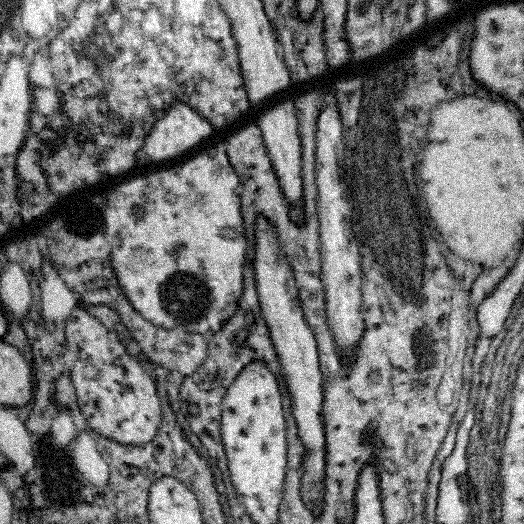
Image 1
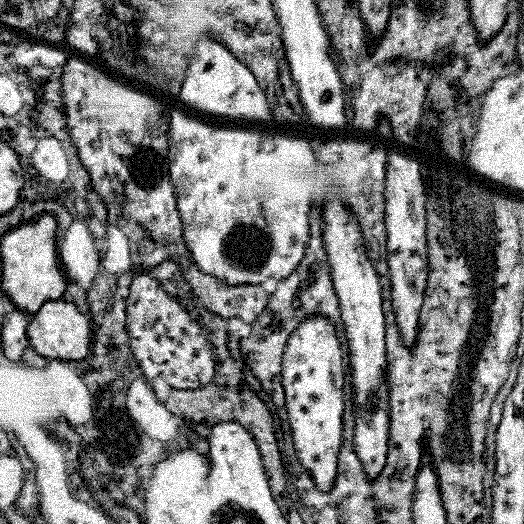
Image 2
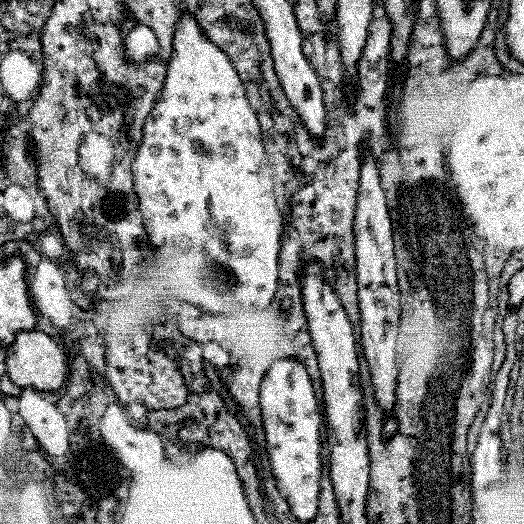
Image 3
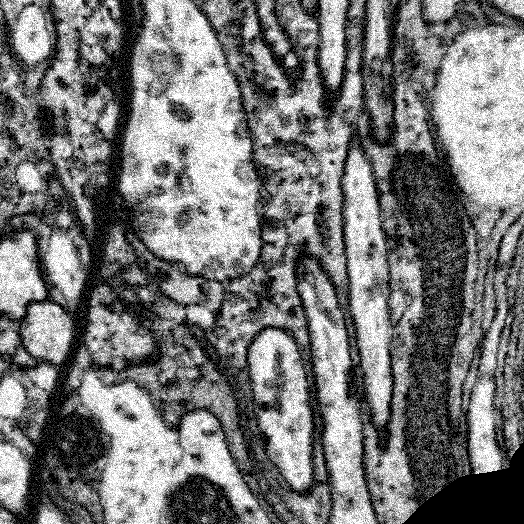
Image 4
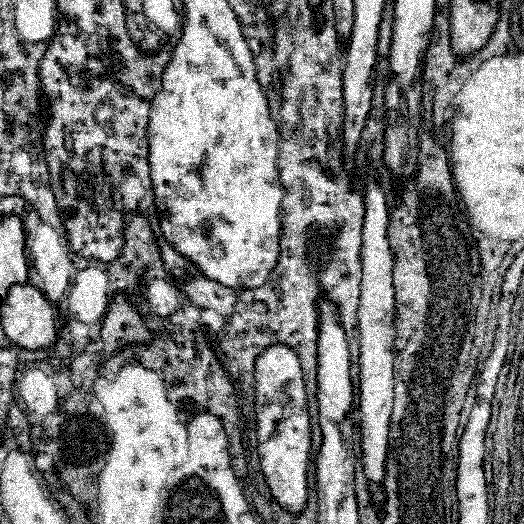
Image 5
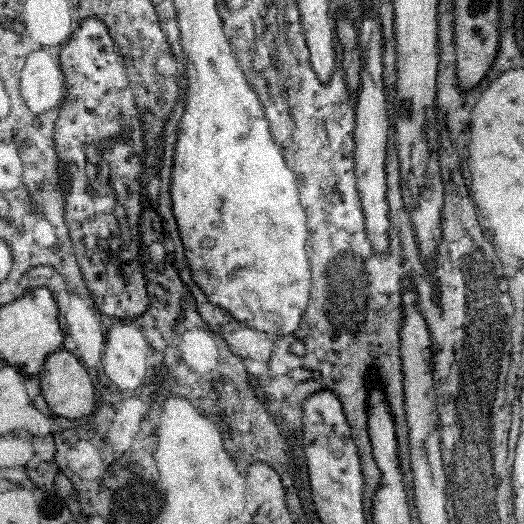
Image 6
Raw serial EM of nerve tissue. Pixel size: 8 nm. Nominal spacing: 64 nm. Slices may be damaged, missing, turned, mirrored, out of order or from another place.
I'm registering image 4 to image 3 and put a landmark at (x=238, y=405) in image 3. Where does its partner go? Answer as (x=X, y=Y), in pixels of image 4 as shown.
(x=223, y=368)

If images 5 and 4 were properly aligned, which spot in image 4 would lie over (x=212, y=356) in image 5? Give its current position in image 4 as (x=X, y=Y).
(x=205, y=352)

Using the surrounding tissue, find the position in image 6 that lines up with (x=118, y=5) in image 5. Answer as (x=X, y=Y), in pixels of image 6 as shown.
(x=122, y=64)

